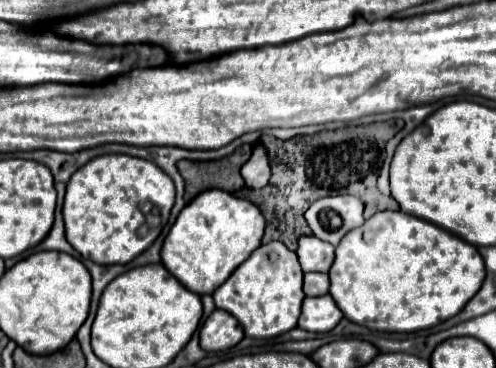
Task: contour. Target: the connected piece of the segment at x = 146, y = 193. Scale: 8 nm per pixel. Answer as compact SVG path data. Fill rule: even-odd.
M127 154L97 156L69 180L63 204L65 236L83 258L97 264L129 264L161 234L173 200L173 180L153 162Z

